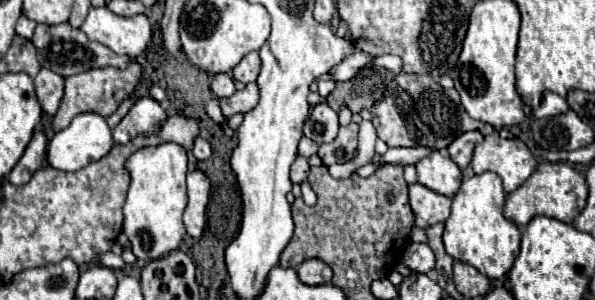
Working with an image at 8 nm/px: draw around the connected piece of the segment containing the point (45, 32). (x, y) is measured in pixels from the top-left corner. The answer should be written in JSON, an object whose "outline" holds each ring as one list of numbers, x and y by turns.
{"outline":[[59,23,59,25,37,25,31,43,37,49,37,59,43,67,69,77,87,69,95,69,95,67,127,67,129,57,125,55,117,55,113,53,109,47,97,43,97,41,89,41,87,35,81,29,71,27,69,23]]}

